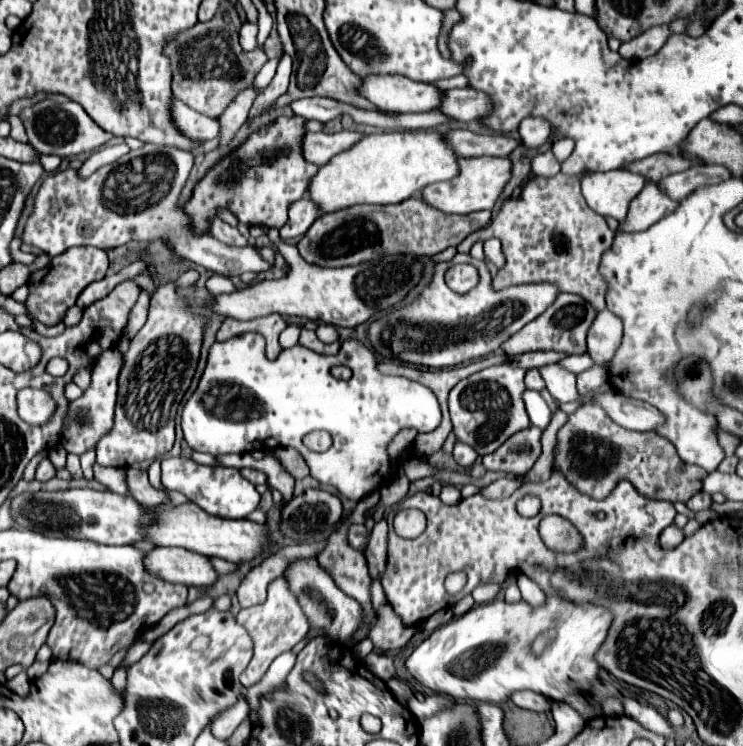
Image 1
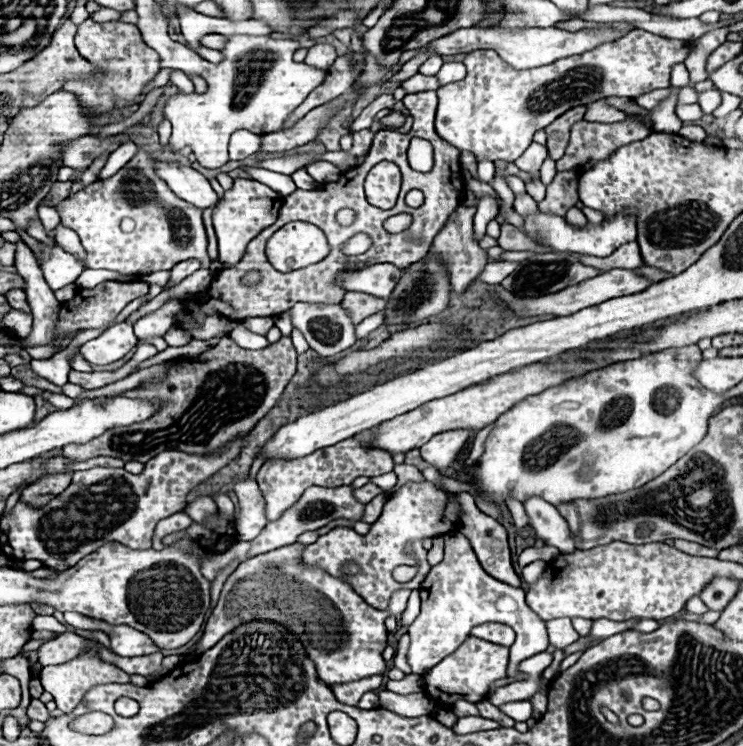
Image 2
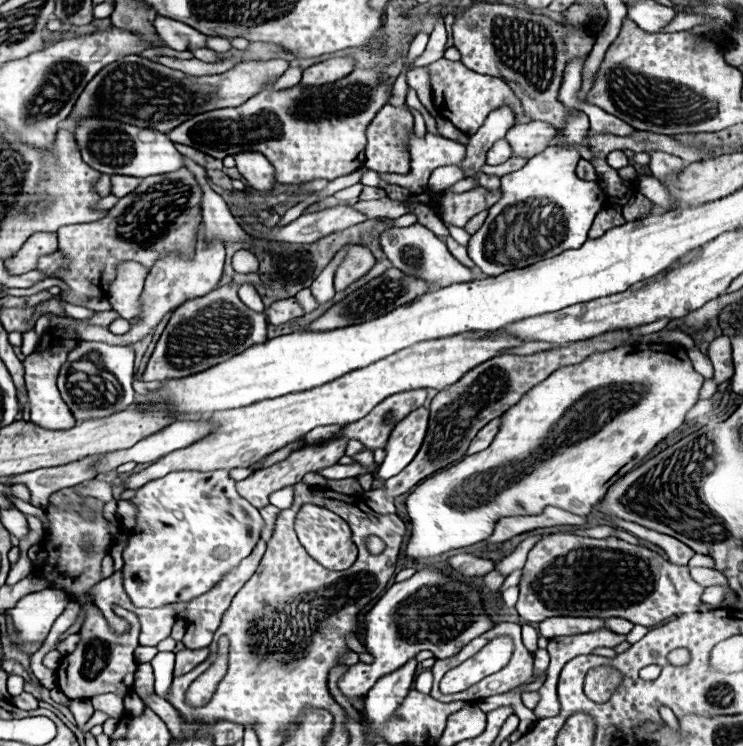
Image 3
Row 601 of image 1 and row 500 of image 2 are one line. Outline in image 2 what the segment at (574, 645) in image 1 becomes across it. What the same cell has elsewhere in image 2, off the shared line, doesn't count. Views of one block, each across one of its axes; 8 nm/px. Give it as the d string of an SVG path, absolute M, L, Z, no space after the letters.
M692 344L688 348L668 348L664 352L642 356L638 360L626 360L626 362L612 364L612 366L606 366L606 368L600 368L600 370L592 370L586 376L566 380L564 384L560 384L556 388L548 388L548 390L544 390L540 394L524 398L520 404L514 404L508 412L504 412L496 420L496 426L494 426L494 430L490 432L490 436L486 440L486 450L480 456L480 460L476 462L476 466L474 466L474 486L476 486L476 490L504 508L504 500L510 498L510 496L518 498L520 502L524 502L528 496L540 496L546 502L556 506L556 504L570 502L570 500L576 500L576 498L590 500L590 498L620 494L620 492L644 486L648 480L654 480L664 470L668 470L672 464L676 464L676 460L680 460L680 456L688 454L706 436L708 418L726 400L726 396L714 396L714 392L708 392L706 388L702 388L698 384L698 380L692 376L692 368L700 362L700 358L702 358L702 352L700 352L700 348L696 344Z

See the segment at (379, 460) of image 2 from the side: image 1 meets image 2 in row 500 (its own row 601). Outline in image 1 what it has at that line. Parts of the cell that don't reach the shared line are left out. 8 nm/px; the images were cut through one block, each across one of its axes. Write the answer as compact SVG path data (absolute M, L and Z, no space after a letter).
M282 576L276 578L268 586L268 598L266 598L264 604L240 610L236 620L246 628L246 632L254 640L254 658L248 664L248 670L244 672L244 678L240 678L242 686L246 686L246 688L256 684L256 682L260 682L260 678L266 674L266 670L272 664L272 660L276 656L280 656L282 652L292 650L306 636L306 632L310 628L308 626L308 618L304 618L304 612L300 610L294 594L288 590L288 582Z

